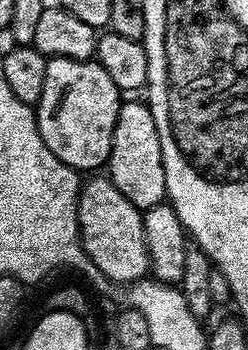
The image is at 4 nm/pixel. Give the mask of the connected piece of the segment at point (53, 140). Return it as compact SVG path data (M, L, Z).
M50 58L45 67L45 88L41 91L35 114L45 147L49 147L61 163L73 170L102 170L113 147L113 131L120 104L120 89L113 79L109 79L109 71L105 71L98 61Z

